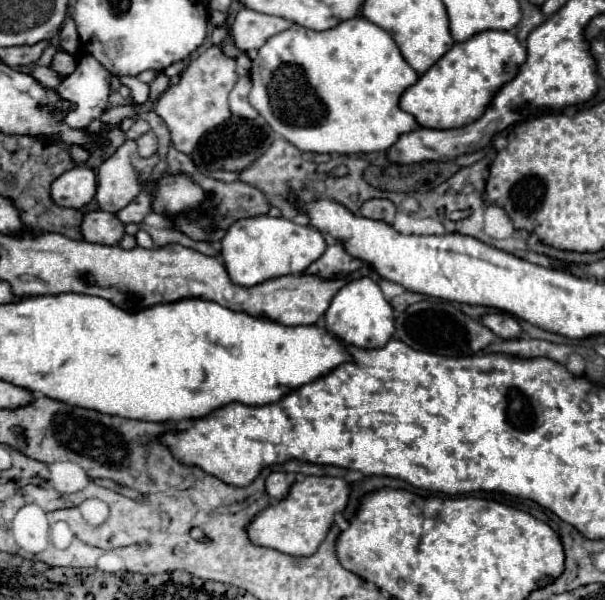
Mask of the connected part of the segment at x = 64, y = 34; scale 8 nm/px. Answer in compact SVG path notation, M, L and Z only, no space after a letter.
M69 16L59 32L59 44L65 52L69 54L75 54L79 48L81 48L81 40L79 40L79 34L77 34L77 26L75 26L75 20Z

